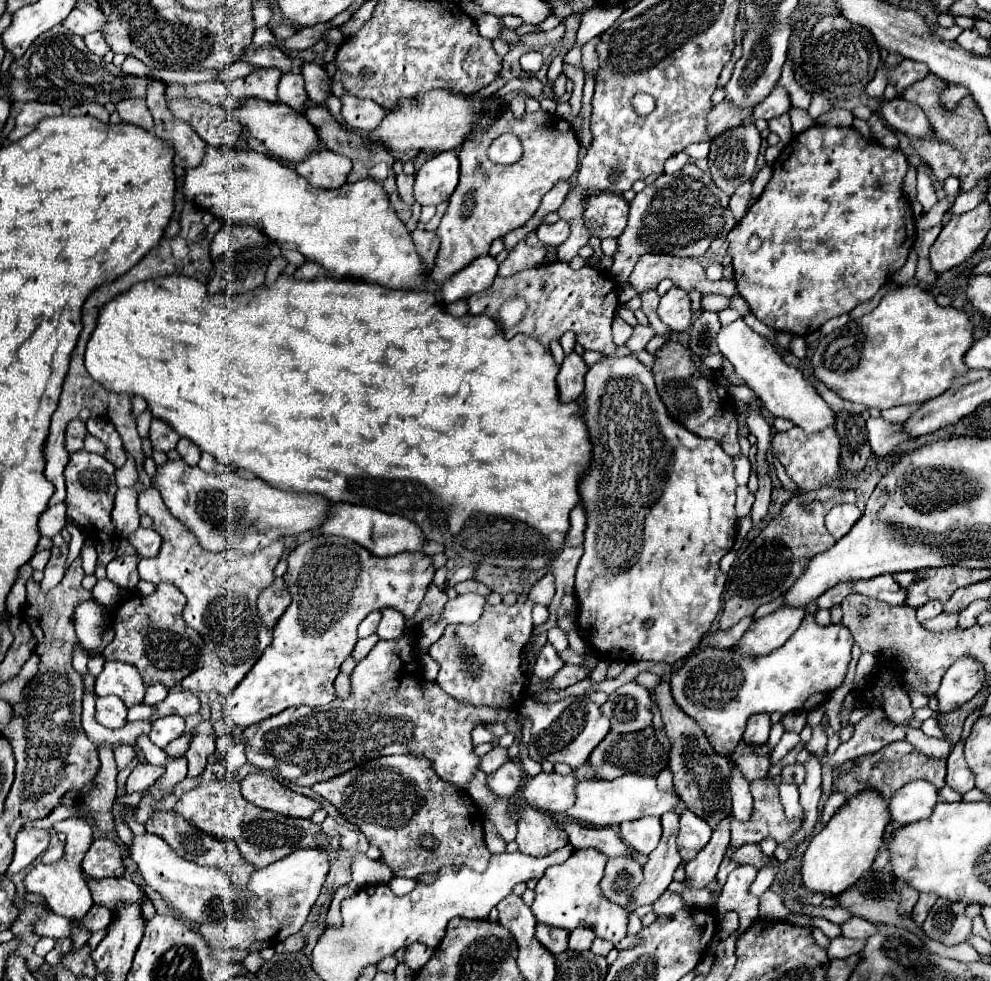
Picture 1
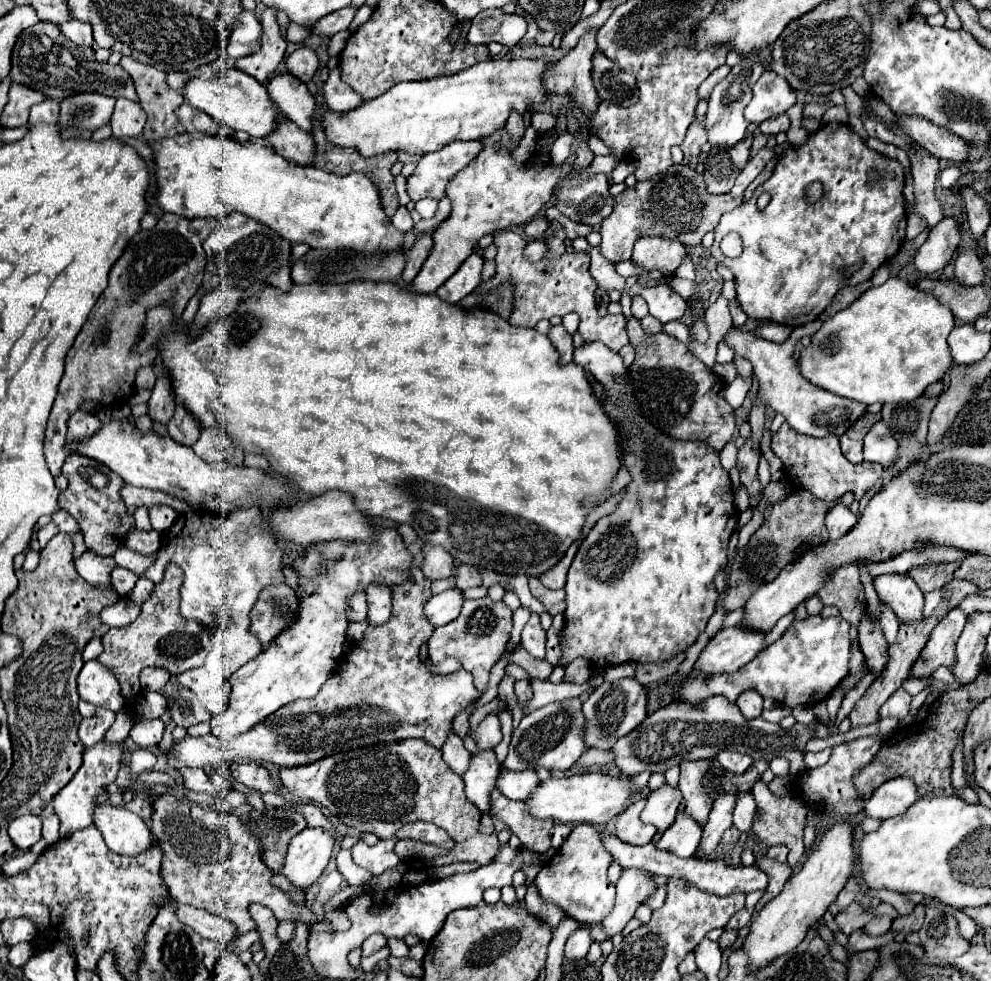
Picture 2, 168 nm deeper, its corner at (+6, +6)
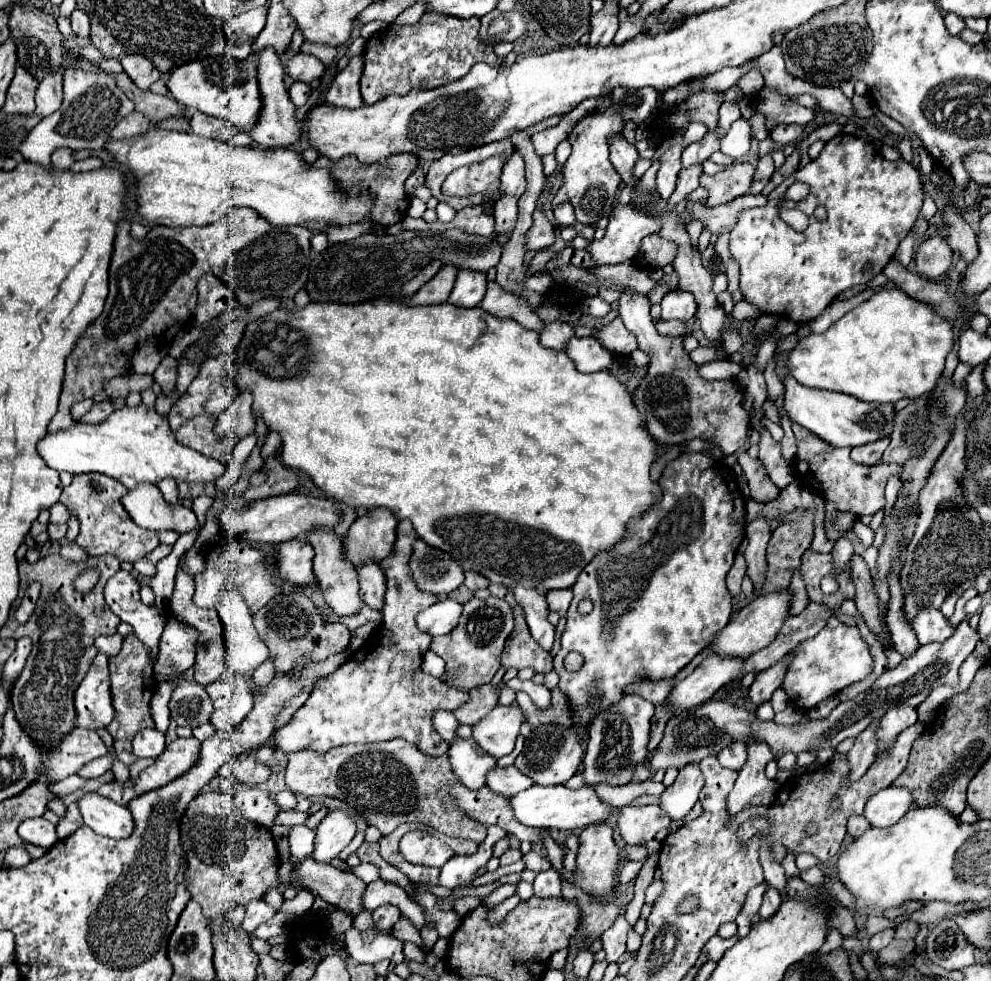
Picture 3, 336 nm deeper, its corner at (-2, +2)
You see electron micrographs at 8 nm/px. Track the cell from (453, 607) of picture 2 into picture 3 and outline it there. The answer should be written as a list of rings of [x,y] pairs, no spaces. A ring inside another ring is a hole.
[[[456,599],[438,601],[432,607],[420,611],[416,615],[416,625],[420,631],[436,637],[436,635],[448,635],[456,625],[460,617],[462,605]]]

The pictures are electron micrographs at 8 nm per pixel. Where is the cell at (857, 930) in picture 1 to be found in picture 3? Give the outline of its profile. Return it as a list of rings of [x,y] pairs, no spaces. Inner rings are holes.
[[[912,919],[902,921],[902,923],[896,927],[896,939],[906,939],[906,941],[910,941],[910,939],[914,939],[914,937],[918,935],[918,929],[920,929],[920,925],[918,925],[916,921],[912,921]]]

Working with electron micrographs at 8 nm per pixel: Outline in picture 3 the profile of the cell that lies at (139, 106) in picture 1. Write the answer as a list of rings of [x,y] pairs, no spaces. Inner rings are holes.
[[[132,111],[128,117],[124,117],[124,121],[120,121],[120,123],[112,129],[112,139],[128,139],[128,137],[146,133],[148,129],[150,129],[148,117],[144,117],[142,113]]]

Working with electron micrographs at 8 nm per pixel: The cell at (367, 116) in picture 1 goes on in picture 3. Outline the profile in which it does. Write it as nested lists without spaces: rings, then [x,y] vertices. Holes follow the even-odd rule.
[[[352,57],[350,63],[334,77],[334,81],[328,87],[326,101],[336,107],[346,107],[346,109],[356,109],[360,107],[362,95],[360,95],[360,75],[364,69],[364,57]]]

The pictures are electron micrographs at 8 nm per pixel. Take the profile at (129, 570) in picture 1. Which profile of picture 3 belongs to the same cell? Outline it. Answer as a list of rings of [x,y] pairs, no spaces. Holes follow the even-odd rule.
[[[128,571],[112,575],[104,587],[104,599],[120,621],[134,627],[134,635],[146,645],[150,661],[156,663],[158,643],[164,631],[164,613],[160,609],[148,609],[140,603],[140,585]]]

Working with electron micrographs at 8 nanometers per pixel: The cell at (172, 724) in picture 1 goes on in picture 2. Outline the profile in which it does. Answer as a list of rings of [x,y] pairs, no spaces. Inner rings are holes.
[[[150,719],[150,721],[140,721],[134,723],[130,729],[130,739],[138,747],[154,747],[160,743],[162,733],[164,733],[164,723],[160,719]]]

